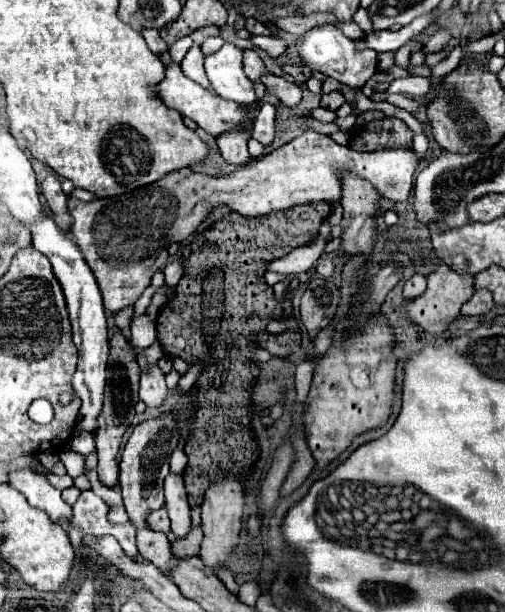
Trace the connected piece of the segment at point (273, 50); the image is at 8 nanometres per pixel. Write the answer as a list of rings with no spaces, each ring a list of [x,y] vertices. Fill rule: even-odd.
[[[252,35],[250,40],[255,46],[264,49],[273,58],[283,55],[288,47],[285,40],[271,36]]]

